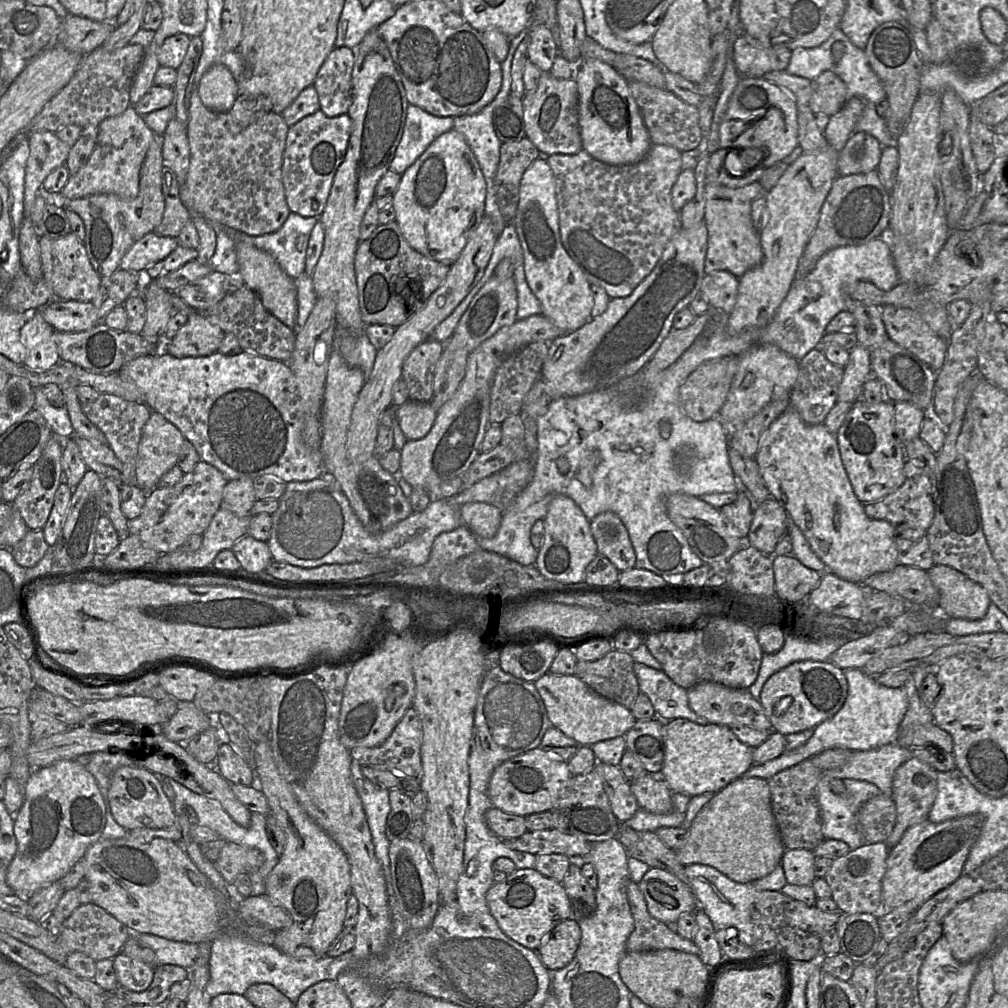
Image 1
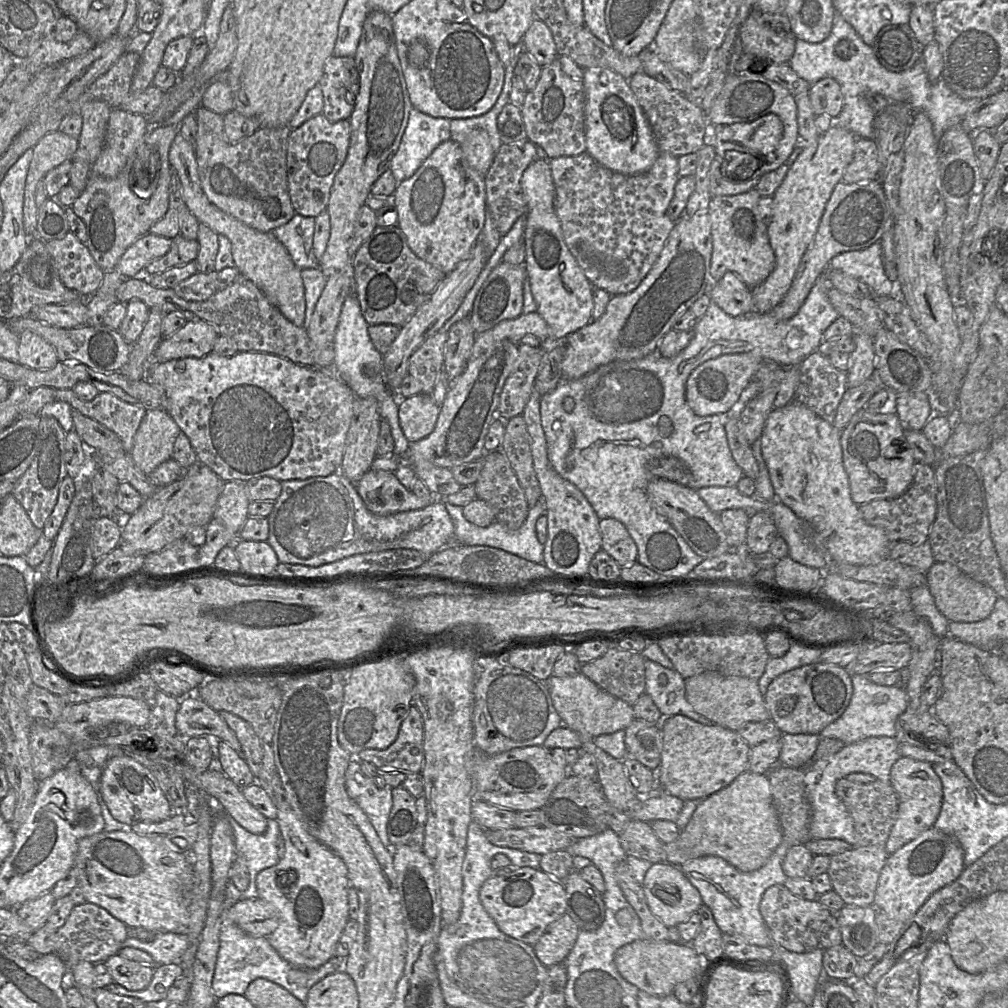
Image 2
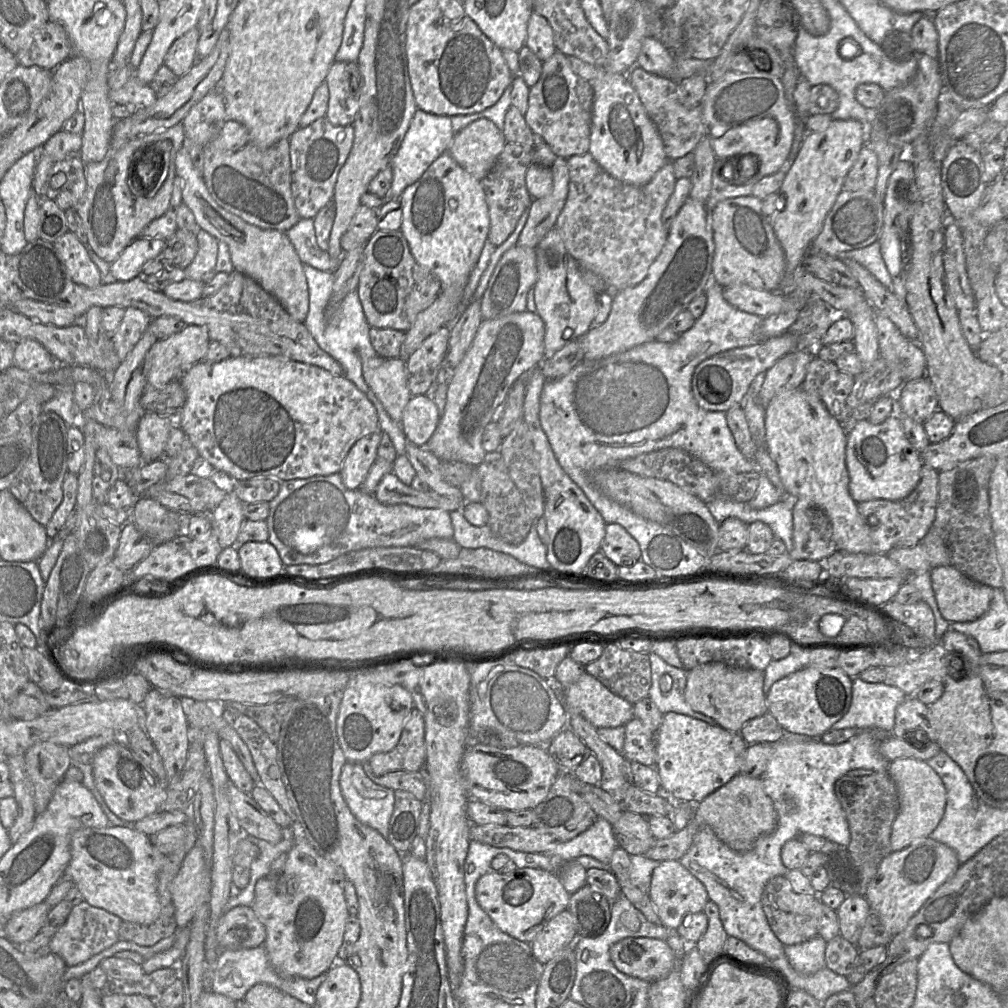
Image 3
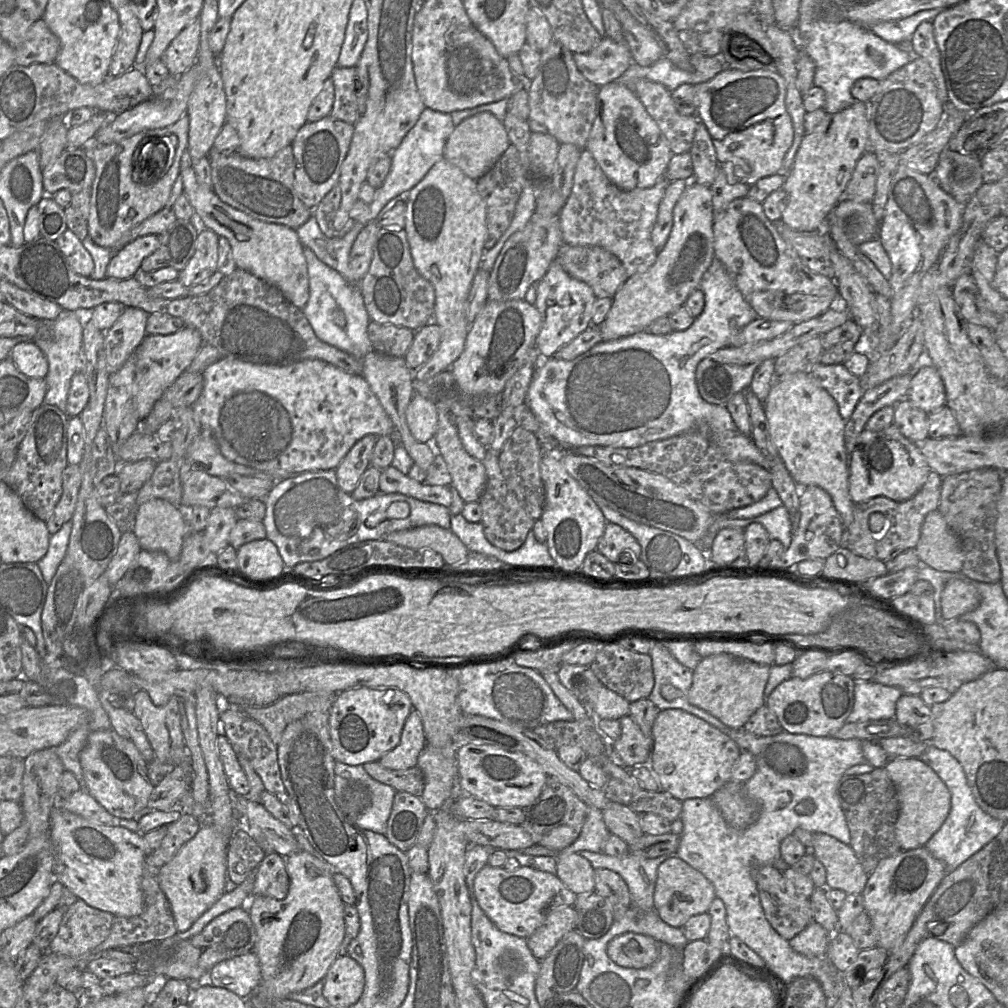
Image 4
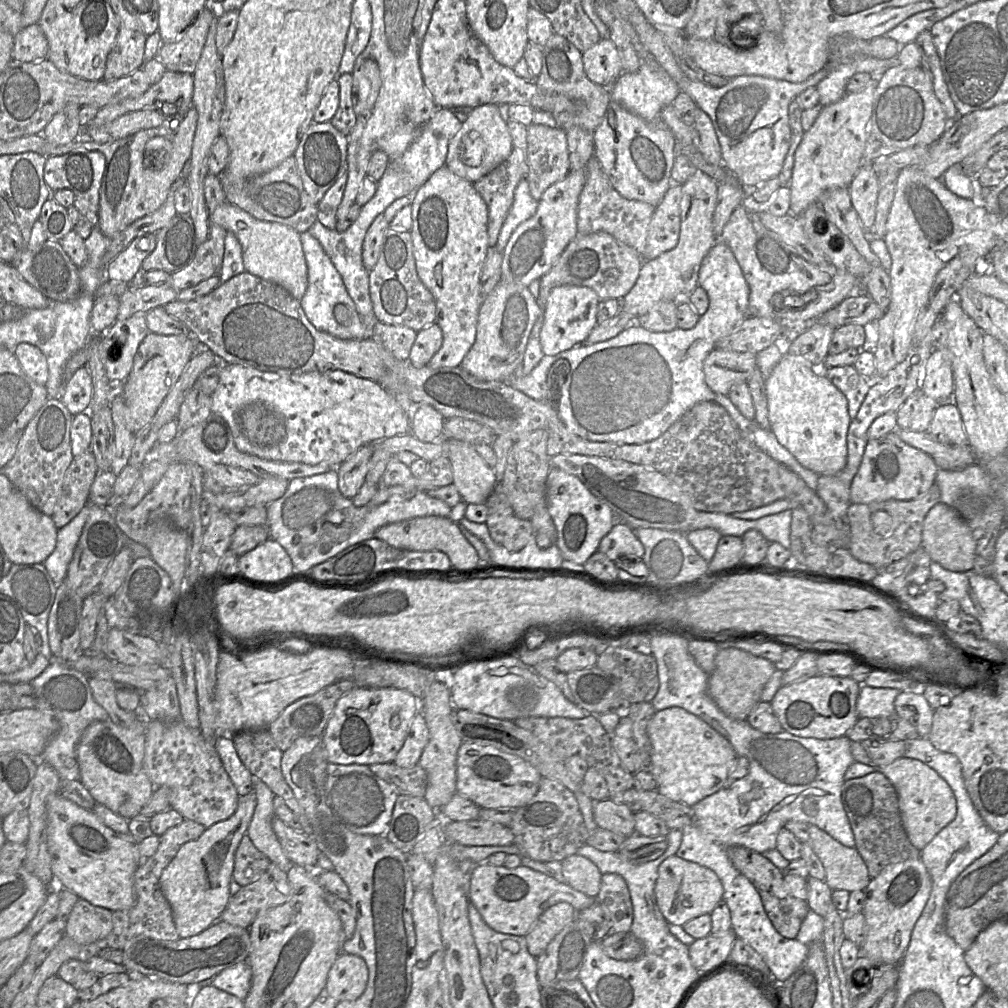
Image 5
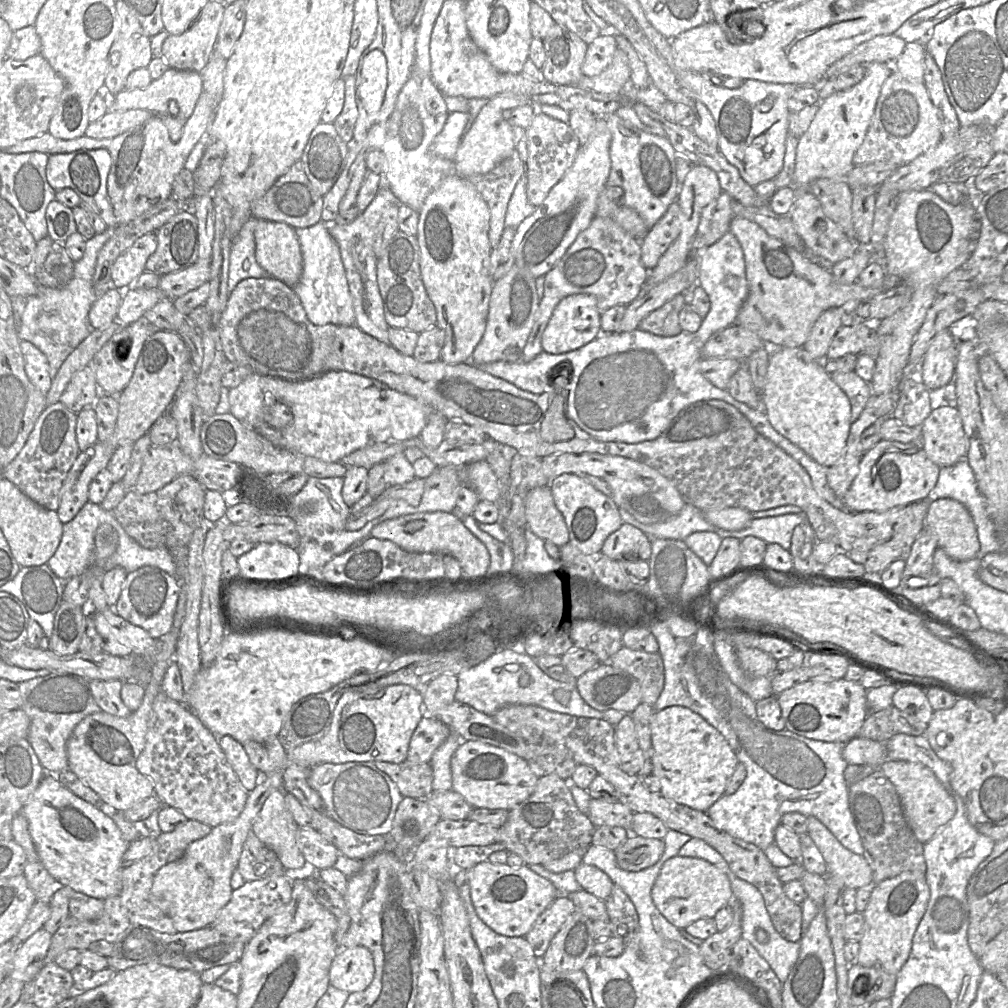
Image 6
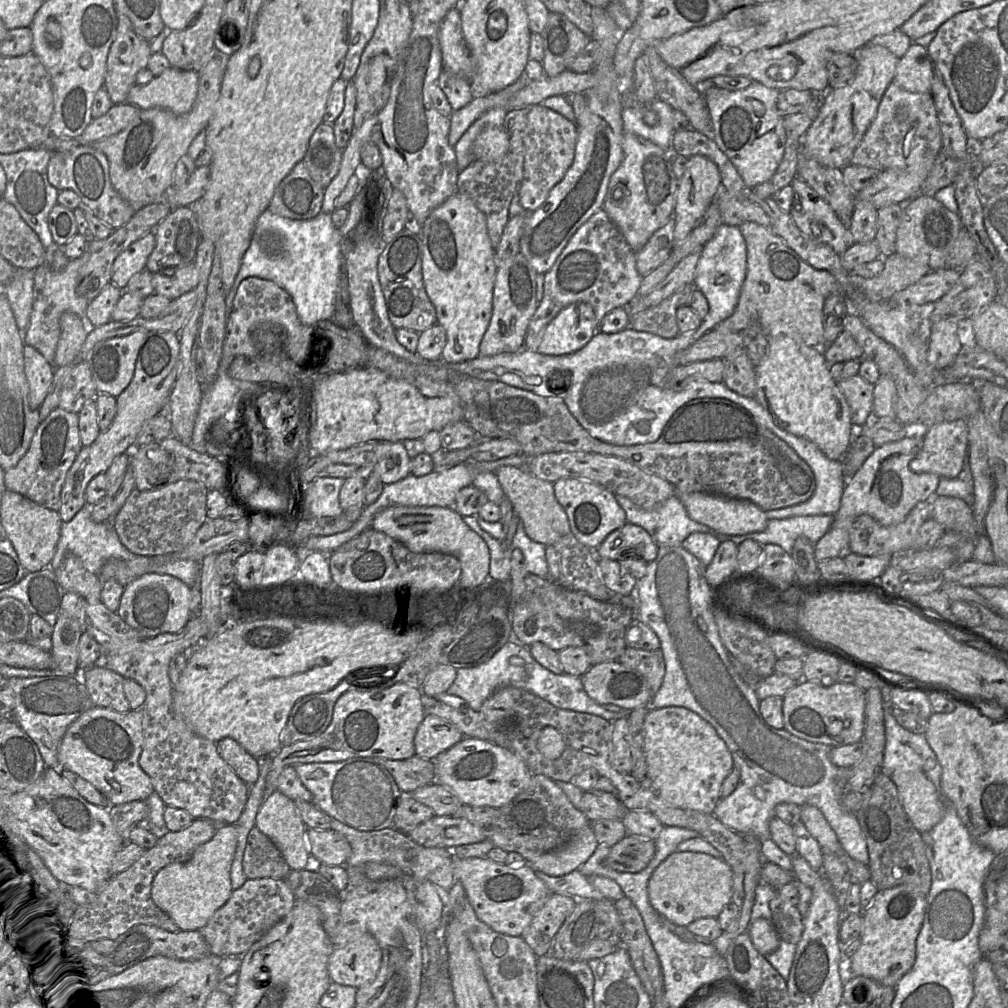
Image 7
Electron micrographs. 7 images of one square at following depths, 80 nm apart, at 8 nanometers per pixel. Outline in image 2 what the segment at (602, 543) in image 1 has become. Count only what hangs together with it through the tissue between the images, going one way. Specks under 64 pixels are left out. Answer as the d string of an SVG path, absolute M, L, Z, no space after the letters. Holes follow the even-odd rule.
M604 518L599 522L602 544L601 550L610 555L620 568L637 561L636 543L624 524L614 518Z

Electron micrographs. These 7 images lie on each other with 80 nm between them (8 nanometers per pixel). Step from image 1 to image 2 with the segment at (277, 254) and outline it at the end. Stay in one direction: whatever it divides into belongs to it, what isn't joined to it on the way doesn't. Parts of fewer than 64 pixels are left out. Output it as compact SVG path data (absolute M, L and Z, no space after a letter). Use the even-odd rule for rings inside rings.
M296 213L289 222L271 231L299 269L319 268L320 260L313 252L314 225L315 217Z

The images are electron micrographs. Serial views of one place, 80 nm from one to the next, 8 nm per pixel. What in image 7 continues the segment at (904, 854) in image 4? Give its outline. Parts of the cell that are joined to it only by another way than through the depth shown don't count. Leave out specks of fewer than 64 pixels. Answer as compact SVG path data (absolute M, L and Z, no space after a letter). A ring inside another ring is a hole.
M905 884L875 894L870 906L862 912L860 946L850 958L849 976L864 976L885 986L897 985L915 962L916 939L924 919L926 897Z

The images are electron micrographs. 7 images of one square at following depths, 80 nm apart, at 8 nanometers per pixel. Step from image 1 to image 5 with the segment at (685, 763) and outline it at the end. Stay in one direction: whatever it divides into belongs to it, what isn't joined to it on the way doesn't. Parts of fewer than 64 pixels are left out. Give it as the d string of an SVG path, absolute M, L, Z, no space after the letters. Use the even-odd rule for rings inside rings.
M679 707L656 711L648 725L648 736L652 748L649 771L657 782L657 791L689 807L724 788L738 758L723 735Z

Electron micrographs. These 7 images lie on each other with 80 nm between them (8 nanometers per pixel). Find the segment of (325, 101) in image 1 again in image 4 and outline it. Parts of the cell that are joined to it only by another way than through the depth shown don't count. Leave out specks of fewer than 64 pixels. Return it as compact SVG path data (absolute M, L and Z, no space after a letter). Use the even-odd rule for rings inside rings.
M336 67L330 79L335 88L330 117L354 125L358 120L358 100L355 90L356 67Z

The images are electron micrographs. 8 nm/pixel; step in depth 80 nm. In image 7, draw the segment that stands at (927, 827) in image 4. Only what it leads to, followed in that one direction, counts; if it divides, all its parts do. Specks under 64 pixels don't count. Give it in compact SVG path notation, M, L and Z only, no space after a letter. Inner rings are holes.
M895 770L890 775L895 783L901 804L913 826L920 832L930 831L936 826L945 814L945 807L934 784L922 771Z

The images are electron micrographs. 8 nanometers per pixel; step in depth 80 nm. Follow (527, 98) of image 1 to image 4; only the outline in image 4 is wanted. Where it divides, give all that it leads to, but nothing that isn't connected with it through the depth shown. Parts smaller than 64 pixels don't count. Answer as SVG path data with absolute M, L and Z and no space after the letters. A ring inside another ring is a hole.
M553 41L541 52L537 76L527 84L529 119L546 128L559 144L573 144L586 149L589 134L599 112L599 87L589 82L577 68L574 54Z

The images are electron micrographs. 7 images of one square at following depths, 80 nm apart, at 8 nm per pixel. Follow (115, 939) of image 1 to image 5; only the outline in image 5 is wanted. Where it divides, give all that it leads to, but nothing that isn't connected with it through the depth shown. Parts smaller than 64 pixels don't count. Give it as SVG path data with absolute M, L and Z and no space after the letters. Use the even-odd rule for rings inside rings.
M78 898L67 919L64 935L79 944L90 944L105 938L112 928L112 911Z

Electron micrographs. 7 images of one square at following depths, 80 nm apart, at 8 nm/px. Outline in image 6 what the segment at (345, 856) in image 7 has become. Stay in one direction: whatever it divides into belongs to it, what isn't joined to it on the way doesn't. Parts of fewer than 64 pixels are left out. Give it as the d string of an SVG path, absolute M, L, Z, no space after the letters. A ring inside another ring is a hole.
M299 828L296 842L306 862L319 870L334 867L340 854L332 843L313 828Z

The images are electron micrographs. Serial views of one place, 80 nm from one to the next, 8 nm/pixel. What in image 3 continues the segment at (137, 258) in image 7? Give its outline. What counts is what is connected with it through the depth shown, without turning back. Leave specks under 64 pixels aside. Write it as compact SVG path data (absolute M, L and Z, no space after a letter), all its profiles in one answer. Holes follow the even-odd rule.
M137 237L111 263L111 278L117 281L128 281L142 276L145 264L159 255L165 247L166 240L162 238Z

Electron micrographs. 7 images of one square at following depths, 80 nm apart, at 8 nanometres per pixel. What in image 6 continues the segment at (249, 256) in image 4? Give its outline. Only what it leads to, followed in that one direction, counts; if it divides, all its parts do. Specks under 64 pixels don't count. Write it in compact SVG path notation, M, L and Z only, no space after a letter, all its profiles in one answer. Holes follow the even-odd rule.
M257 219L255 257L269 274L294 288L303 272L301 246L295 229L287 223Z

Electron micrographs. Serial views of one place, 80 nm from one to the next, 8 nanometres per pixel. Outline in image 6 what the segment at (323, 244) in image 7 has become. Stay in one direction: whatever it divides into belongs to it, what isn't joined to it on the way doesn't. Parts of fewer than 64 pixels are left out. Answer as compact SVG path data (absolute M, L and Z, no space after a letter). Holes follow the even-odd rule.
M251 217L232 240L228 273L229 295L236 285L246 278L270 277L258 264L255 257L254 229L256 222L257 219ZM321 220L313 226L295 229L295 232L301 246L303 272L293 290L308 320L317 326L326 324L354 326L355 313L340 249L325 222Z

